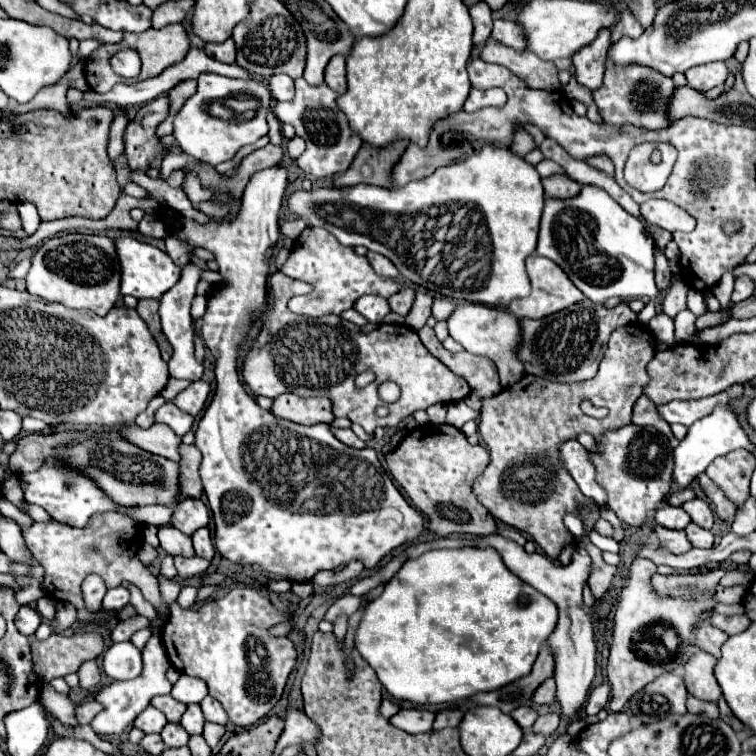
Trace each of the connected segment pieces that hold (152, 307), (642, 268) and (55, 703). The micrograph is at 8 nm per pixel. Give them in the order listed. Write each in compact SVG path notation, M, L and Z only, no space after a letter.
M139 299L139 305L137 305L137 313L141 315L141 319L147 323L151 335L155 337L155 341L159 343L159 349L161 349L161 355L165 361L171 359L171 345L167 341L167 337L163 335L161 331L161 325L159 325L159 299Z
M583 185L577 197L565 201L545 199L535 253L555 261L593 303L603 305L609 297L655 299L659 295L653 279L655 243L651 235L637 217L629 215L599 187Z
M45 685L41 689L41 703L47 707L47 713L57 719L59 723L63 723L65 727L75 727L75 719L73 719L73 711L75 711L75 705L71 701L69 695L63 695L63 693L57 693L51 685Z

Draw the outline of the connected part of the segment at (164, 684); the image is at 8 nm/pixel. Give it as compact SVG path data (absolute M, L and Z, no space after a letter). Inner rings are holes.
M151 635L151 639L145 643L141 653L143 653L143 671L141 671L139 677L135 677L131 681L113 681L111 685L103 687L97 693L95 699L101 705L105 705L105 709L99 715L95 715L95 719L91 723L91 727L95 729L97 735L119 735L119 733L123 733L127 727L133 725L133 719L149 705L153 695L171 693L171 683L165 677L165 673L171 667L171 663L167 659L167 651L165 651L165 647L161 643L161 637L159 635Z

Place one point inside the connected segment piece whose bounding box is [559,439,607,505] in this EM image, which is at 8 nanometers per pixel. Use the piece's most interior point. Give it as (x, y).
(574, 456)

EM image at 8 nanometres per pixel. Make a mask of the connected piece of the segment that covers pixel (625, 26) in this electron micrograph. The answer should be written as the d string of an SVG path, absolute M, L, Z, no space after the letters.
M625 9L625 11L623 11L621 21L611 29L611 45L613 45L617 39L621 39L621 37L637 39L641 33L643 33L641 25L639 25L639 23L637 23L637 19L631 15L631 11L629 11L629 9Z

